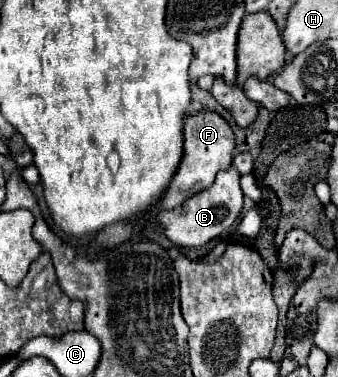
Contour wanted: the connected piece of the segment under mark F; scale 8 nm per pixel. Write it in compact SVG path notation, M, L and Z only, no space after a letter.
M200 111L196 115L188 115L184 125L186 125L184 127L184 157L178 167L176 179L172 179L170 191L166 191L164 201L160 201L160 207L156 211L172 209L172 207L184 203L192 195L208 189L214 183L214 177L220 169L224 171L224 169L232 167L236 137L234 137L234 131L230 129L230 125L218 113Z

